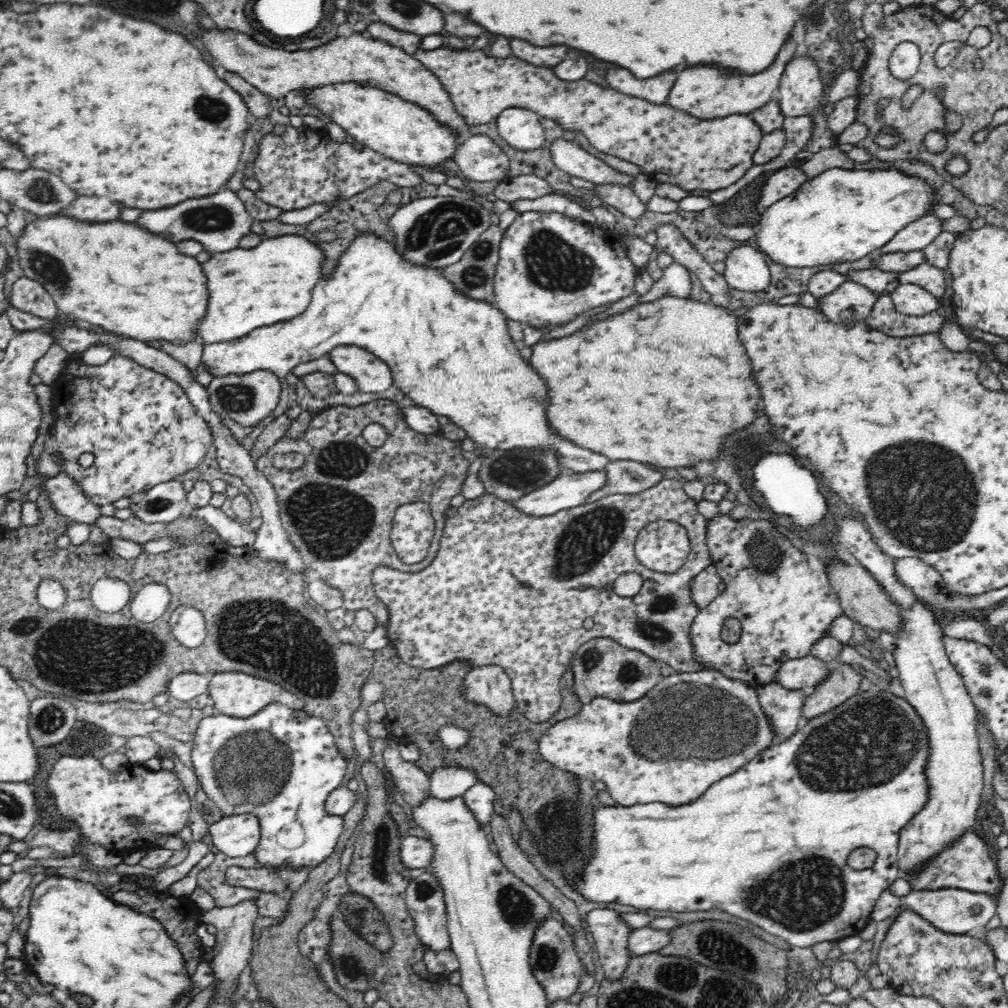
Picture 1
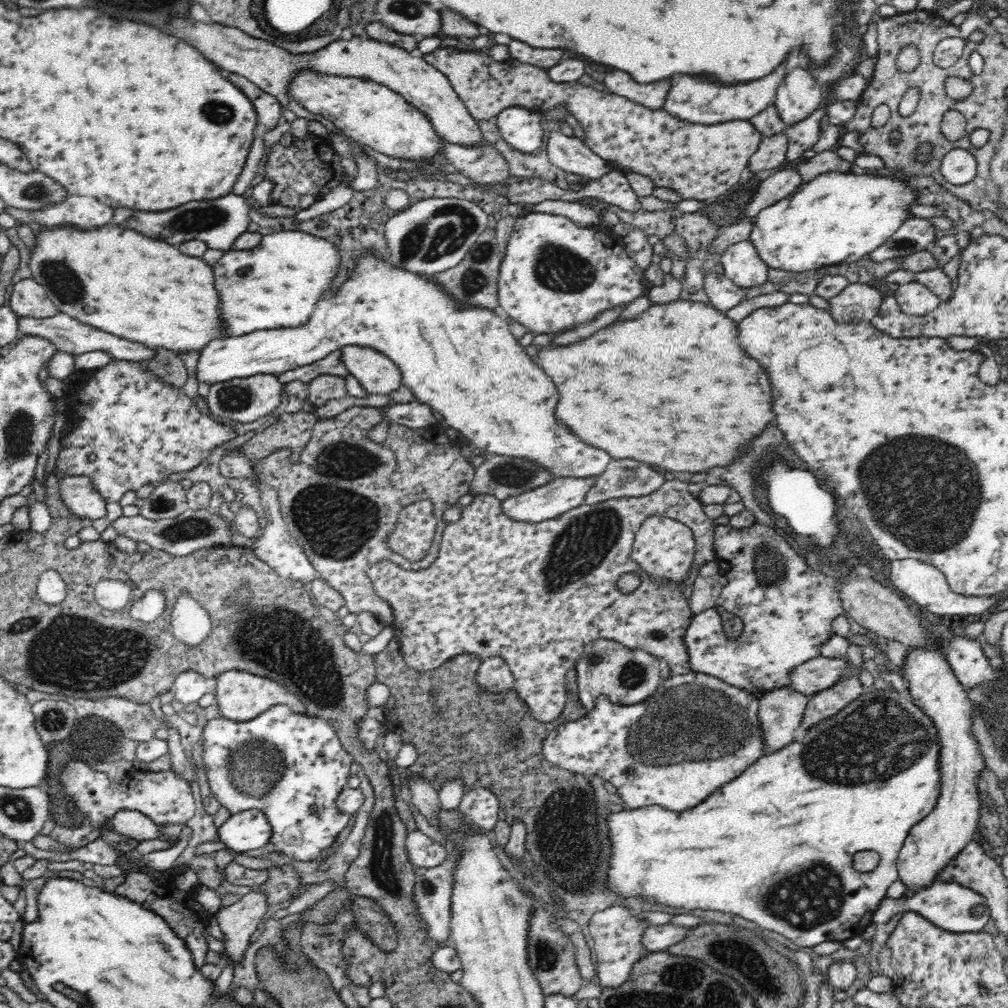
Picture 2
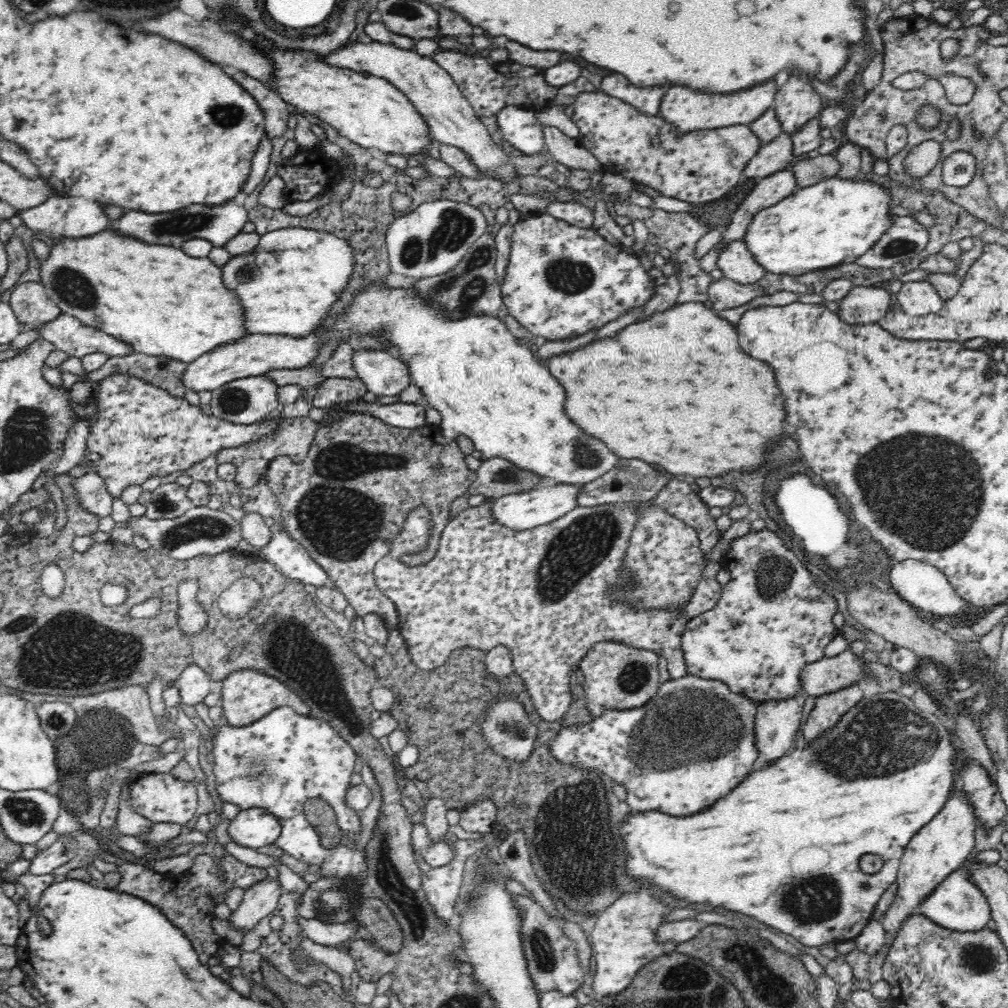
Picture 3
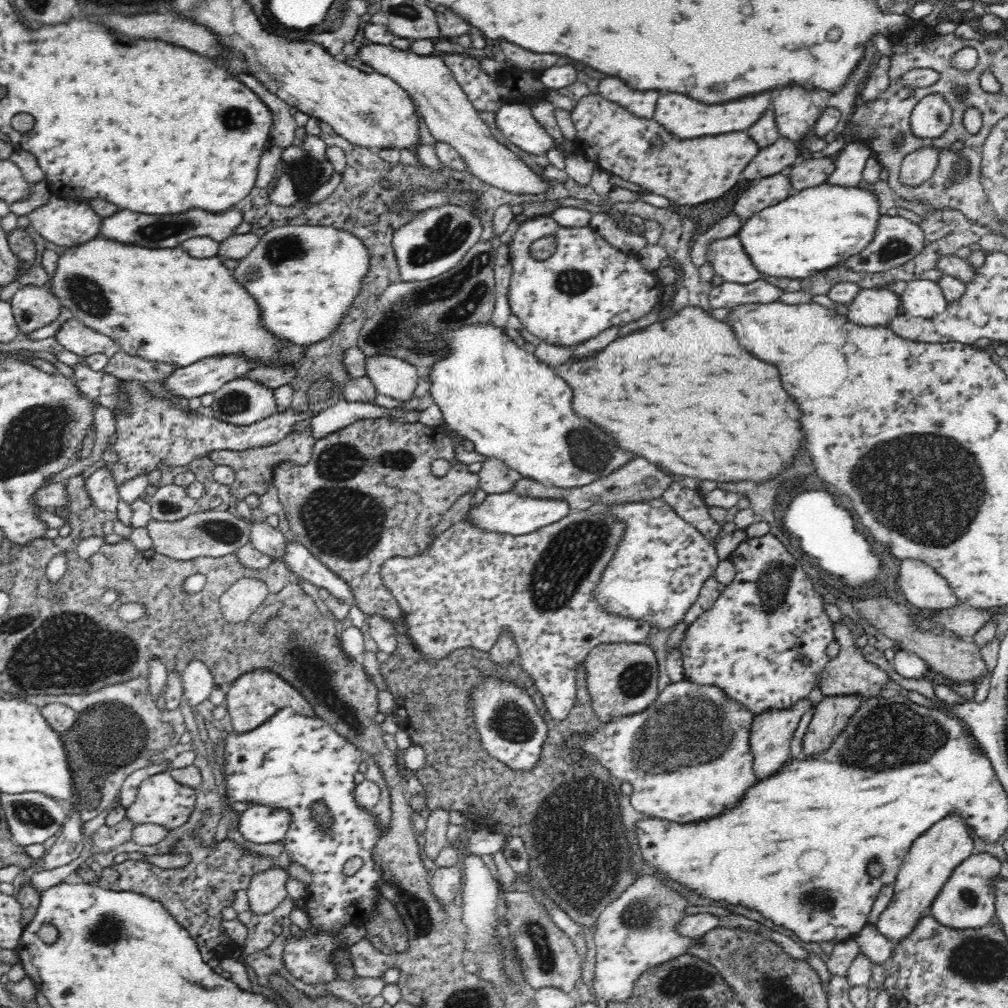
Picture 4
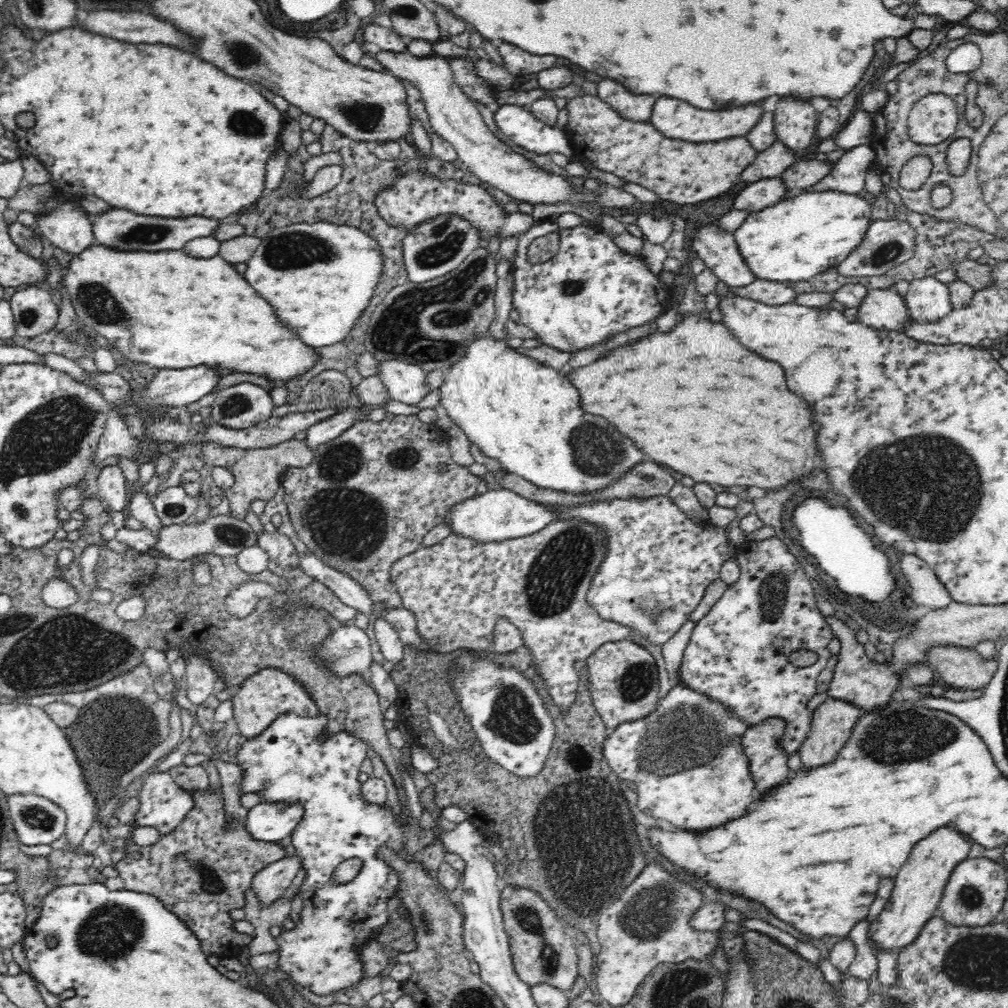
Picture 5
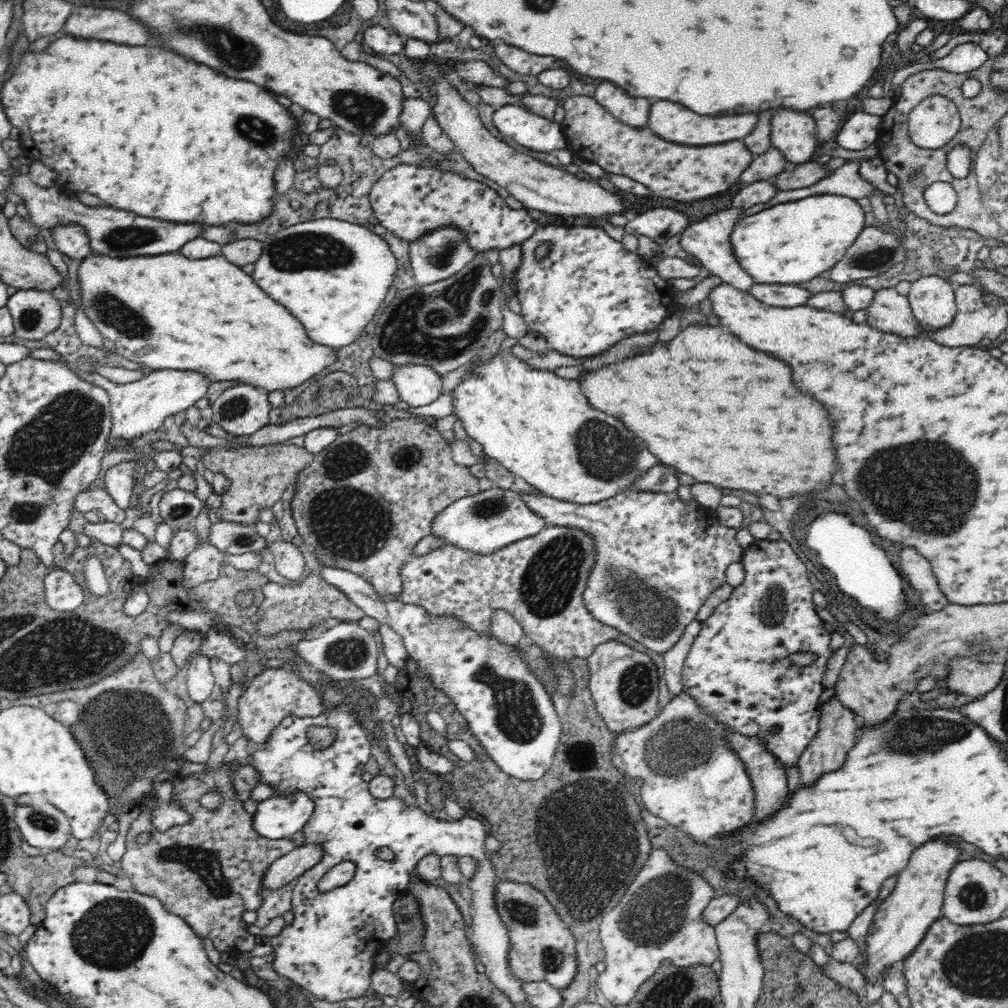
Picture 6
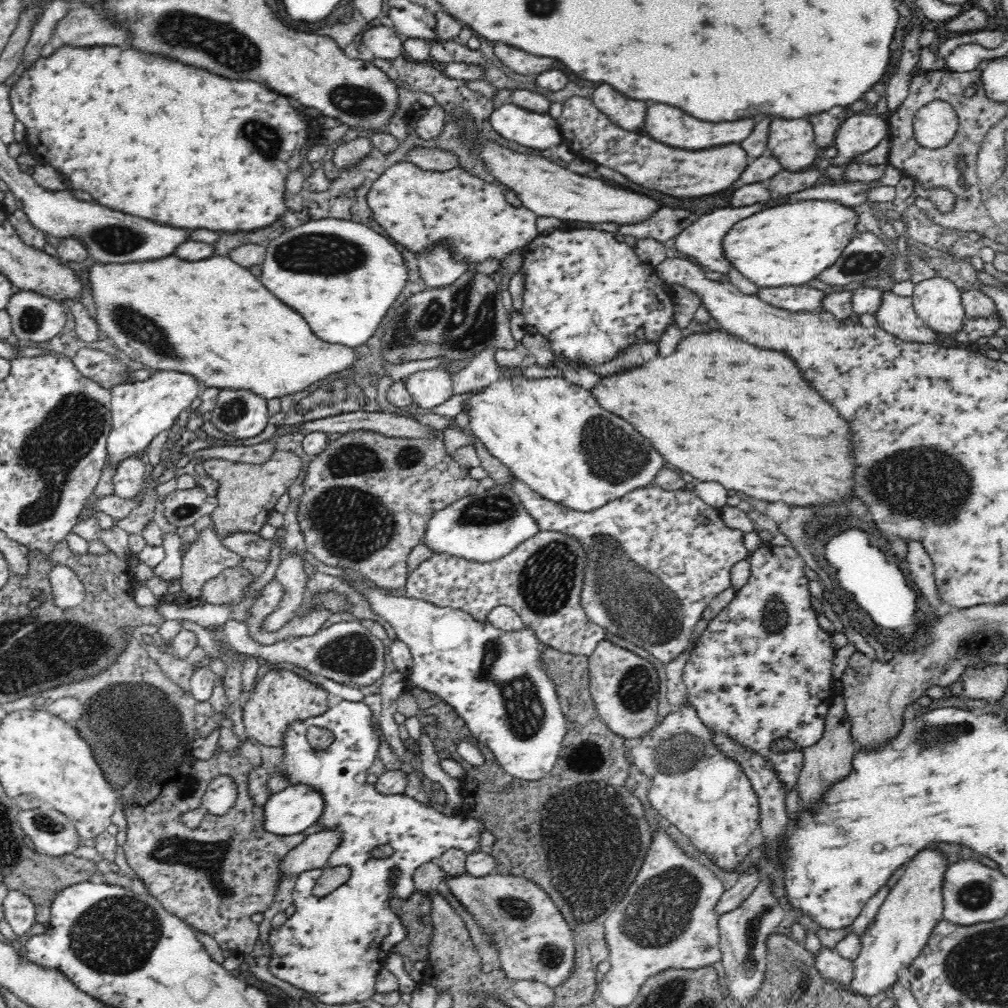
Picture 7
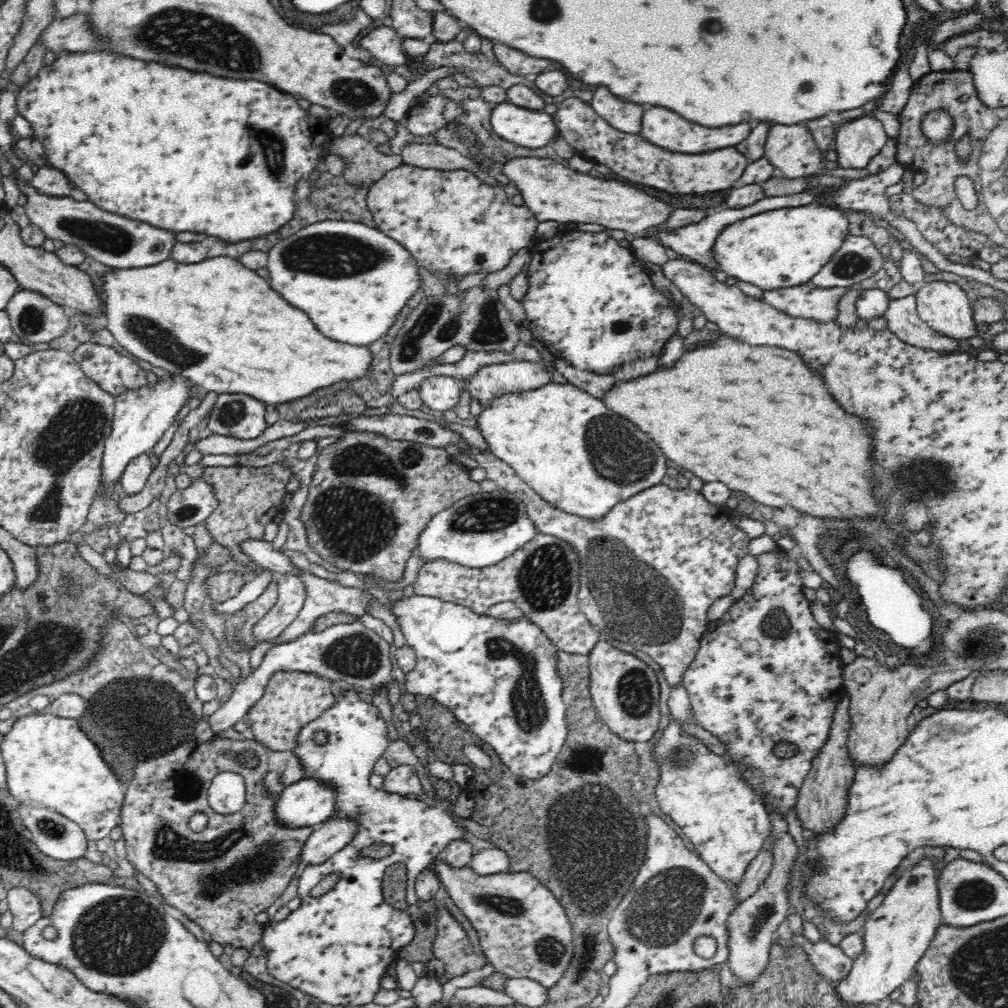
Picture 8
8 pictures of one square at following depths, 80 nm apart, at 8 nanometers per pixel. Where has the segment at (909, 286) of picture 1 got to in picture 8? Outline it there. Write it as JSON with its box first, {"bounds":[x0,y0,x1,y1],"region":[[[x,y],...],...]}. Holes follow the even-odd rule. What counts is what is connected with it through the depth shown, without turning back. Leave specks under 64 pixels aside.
{"bounds":[915,281,986,338],"region":[[[930,281],[924,283],[915,292],[920,319],[936,332],[952,338],[974,338],[977,334],[984,336],[986,332],[978,332],[978,322],[974,319],[973,303],[966,291],[956,283],[946,281]]]}

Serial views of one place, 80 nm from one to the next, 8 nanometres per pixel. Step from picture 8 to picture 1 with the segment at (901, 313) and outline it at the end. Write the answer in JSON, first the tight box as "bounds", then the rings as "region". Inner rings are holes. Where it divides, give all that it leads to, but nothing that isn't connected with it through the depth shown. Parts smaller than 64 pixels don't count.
{"bounds":[819,280,878,324],"region":[[[847,280],[838,290],[820,298],[819,308],[830,321],[850,324],[868,318],[878,297],[866,285]]]}

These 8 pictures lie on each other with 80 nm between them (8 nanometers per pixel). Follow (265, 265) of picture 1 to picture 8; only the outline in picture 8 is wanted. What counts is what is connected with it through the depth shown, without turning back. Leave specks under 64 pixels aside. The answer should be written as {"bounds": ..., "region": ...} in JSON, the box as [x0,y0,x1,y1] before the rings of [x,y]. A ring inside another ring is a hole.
{"bounds":[266,220,424,344],"region":[[[326,220],[302,228],[268,251],[266,268],[272,276],[270,284],[274,290],[278,290],[290,304],[306,310],[324,336],[348,344],[370,344],[384,338],[414,296],[420,292],[422,297],[424,291],[422,270],[410,250],[376,226],[353,221]]]}

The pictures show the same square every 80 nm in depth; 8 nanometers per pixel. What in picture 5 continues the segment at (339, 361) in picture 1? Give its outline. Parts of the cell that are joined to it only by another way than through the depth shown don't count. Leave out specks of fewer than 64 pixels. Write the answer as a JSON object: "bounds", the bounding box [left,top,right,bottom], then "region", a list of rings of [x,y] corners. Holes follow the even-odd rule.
{"bounds":[377,360,432,404],"region":[[[384,360],[379,363],[377,376],[386,383],[392,398],[404,404],[420,404],[432,392],[432,386],[428,384],[428,371],[420,365]]]}

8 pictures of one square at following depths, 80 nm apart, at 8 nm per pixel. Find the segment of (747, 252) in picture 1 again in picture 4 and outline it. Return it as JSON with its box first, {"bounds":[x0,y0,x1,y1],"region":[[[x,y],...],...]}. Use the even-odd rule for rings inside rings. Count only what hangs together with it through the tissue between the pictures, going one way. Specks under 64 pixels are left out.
{"bounds":[707,235,762,284],"region":[[[732,235],[707,244],[707,263],[717,276],[717,280],[750,284],[762,278],[743,251],[740,239]]]}

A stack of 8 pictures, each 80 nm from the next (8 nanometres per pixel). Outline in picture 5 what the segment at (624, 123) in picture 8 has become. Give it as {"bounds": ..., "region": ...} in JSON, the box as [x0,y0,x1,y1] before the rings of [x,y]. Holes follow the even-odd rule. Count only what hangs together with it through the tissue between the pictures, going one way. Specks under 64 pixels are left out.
{"bounds":[597,80,654,122],"region":[[[612,80],[597,85],[597,97],[630,122],[649,122],[654,104],[652,96],[634,96]]]}

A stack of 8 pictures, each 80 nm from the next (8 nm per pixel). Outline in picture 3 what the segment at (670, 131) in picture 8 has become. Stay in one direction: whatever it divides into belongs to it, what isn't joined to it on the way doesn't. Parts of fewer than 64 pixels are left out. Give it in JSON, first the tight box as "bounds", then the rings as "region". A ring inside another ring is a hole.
{"bounds":[658,80,777,136],"region":[[[775,80],[754,86],[752,90],[742,90],[736,96],[694,96],[692,92],[686,92],[686,88],[670,88],[665,90],[659,104],[658,116],[667,124],[675,128],[677,134],[684,136],[690,132],[702,130],[718,130],[718,128],[730,128],[730,126],[748,126],[762,116],[768,108],[774,104],[777,91]]]}

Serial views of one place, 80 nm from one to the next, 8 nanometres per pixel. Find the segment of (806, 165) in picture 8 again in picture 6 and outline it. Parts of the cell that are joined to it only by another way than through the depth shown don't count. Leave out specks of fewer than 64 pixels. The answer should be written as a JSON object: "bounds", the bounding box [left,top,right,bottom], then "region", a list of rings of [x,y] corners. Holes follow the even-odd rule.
{"bounds":[771,110,816,165],"region":[[[774,110],[771,120],[772,147],[791,165],[806,164],[816,152],[816,123],[808,112]]]}

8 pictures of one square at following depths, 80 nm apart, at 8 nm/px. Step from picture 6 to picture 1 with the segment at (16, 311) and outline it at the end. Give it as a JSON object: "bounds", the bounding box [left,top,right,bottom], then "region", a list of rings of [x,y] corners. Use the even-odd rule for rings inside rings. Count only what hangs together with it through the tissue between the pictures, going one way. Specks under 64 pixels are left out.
{"bounds":[9,276,59,317],"region":[[[26,276],[12,284],[9,301],[15,310],[39,317],[58,317],[59,314],[50,293],[38,281]]]}

